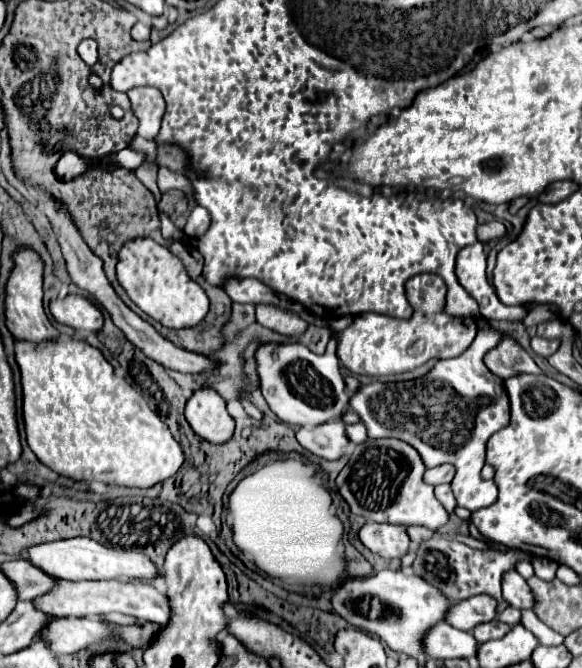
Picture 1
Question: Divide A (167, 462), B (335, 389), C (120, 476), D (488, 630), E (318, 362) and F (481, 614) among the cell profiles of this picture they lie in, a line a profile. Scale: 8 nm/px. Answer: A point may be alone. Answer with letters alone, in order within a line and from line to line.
A C
B E
D
F

